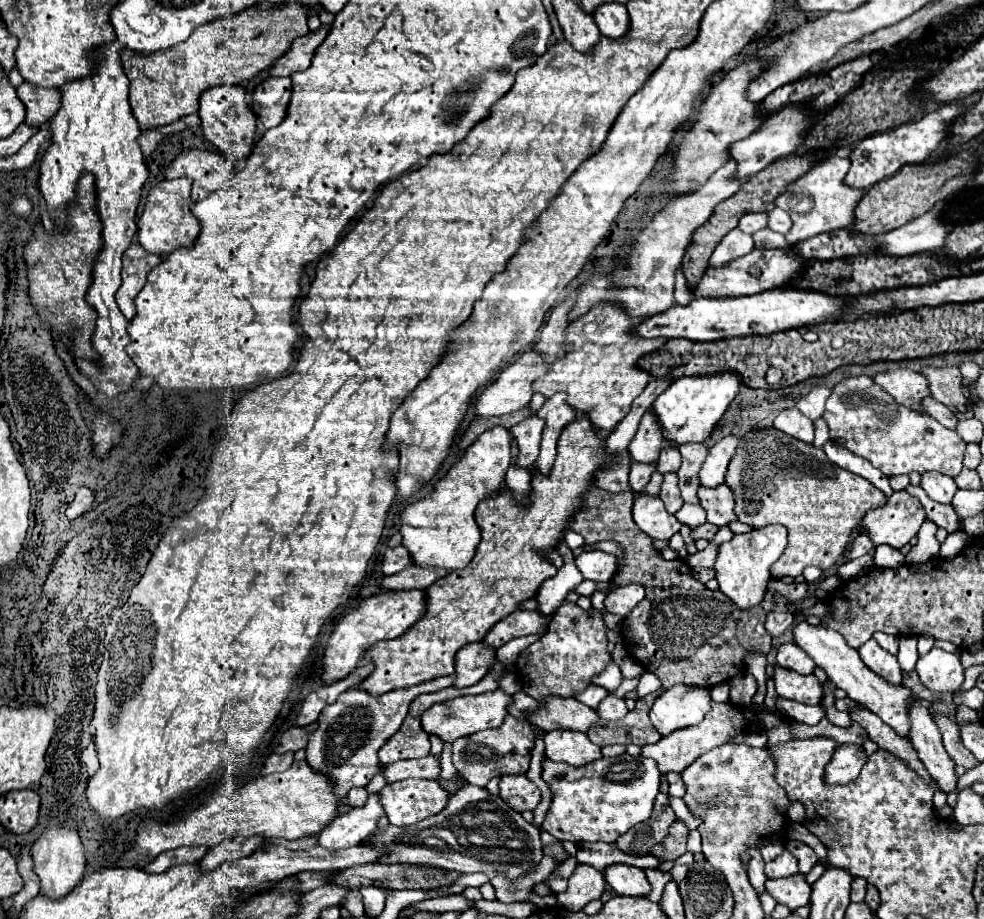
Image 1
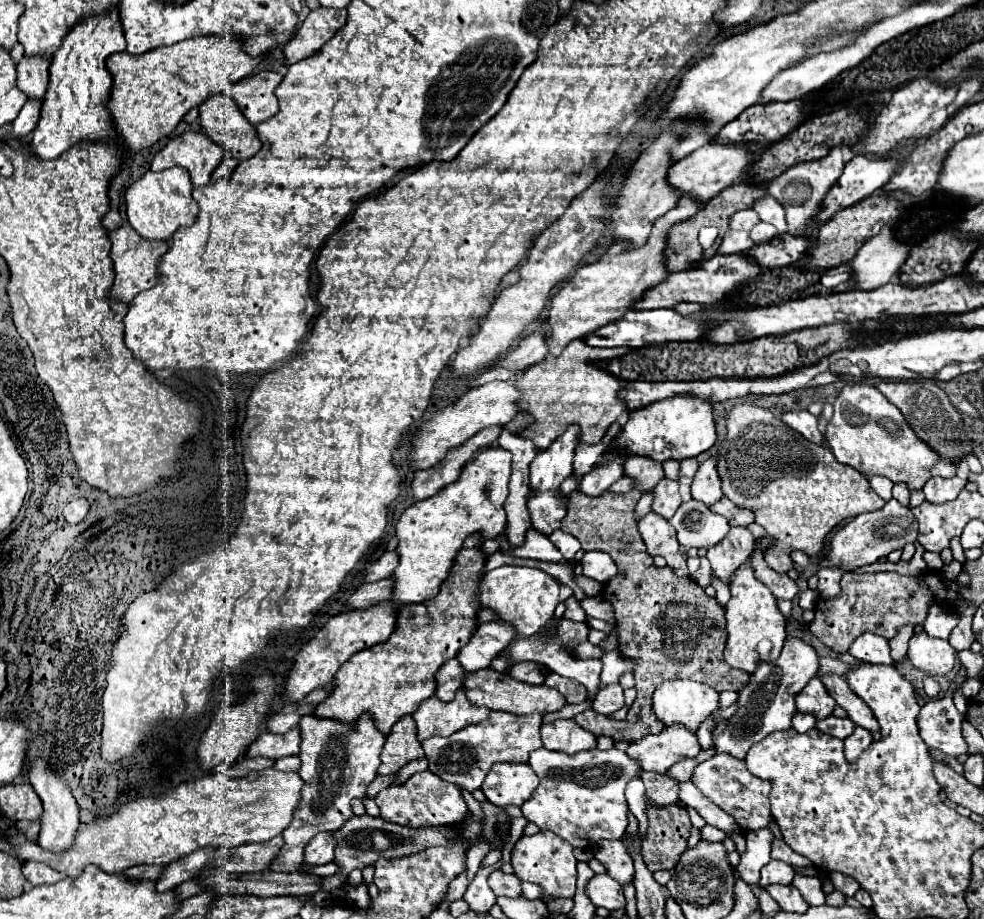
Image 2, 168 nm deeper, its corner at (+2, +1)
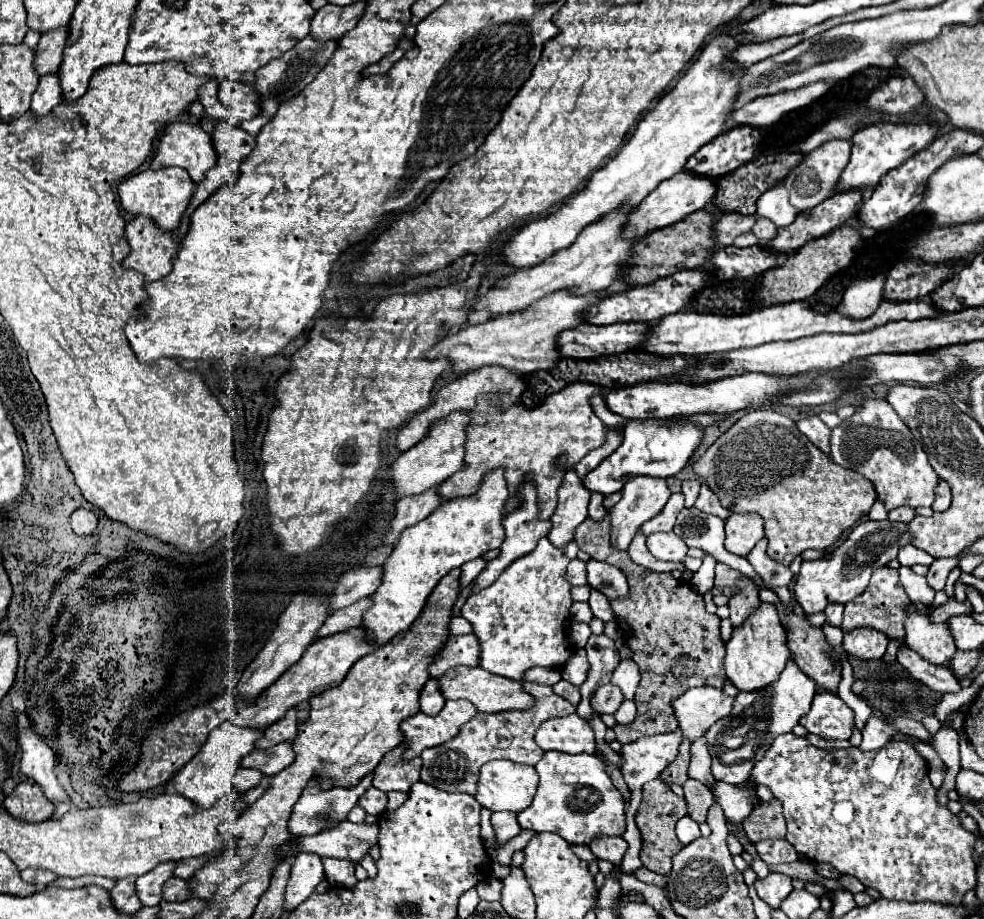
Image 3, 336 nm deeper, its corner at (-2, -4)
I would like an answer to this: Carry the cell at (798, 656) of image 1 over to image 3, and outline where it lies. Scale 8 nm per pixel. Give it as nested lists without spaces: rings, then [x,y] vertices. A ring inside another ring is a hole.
[[[792,656],[786,662],[780,678],[760,690],[740,692],[734,700],[734,708],[728,716],[718,720],[708,732],[708,750],[712,756],[712,774],[716,780],[738,784],[750,778],[750,768],[754,760],[760,760],[766,754],[766,748],[786,732],[792,732],[798,726],[800,718],[810,710],[812,698],[816,694],[816,684],[798,668]]]

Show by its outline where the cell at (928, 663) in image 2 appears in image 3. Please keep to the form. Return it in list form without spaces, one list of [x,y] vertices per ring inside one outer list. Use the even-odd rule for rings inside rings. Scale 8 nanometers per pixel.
[[[912,602],[910,616],[904,622],[906,628],[906,644],[918,656],[928,660],[936,666],[946,666],[954,654],[956,644],[952,634],[946,630],[944,624],[930,624],[928,622],[928,606]]]

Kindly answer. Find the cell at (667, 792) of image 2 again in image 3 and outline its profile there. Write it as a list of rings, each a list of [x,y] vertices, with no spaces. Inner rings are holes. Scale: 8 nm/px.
[[[684,738],[682,744],[680,744],[680,752],[678,752],[674,764],[670,764],[660,774],[660,780],[666,782],[668,786],[672,786],[672,784],[684,786],[684,782],[688,780],[688,764],[690,764],[690,740]]]

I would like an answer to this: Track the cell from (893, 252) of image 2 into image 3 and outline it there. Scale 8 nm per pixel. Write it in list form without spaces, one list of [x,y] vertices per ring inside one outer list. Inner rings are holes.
[[[884,274],[852,280],[842,296],[842,312],[854,318],[874,314],[874,308],[878,308],[880,300],[884,298],[884,284],[886,284]]]

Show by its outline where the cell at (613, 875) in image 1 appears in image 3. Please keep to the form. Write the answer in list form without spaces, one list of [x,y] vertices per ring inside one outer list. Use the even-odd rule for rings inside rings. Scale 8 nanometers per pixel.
[[[602,836],[602,840],[594,840],[594,844],[590,844],[590,850],[596,854],[598,860],[622,864],[628,844],[624,838],[618,838],[618,836]]]

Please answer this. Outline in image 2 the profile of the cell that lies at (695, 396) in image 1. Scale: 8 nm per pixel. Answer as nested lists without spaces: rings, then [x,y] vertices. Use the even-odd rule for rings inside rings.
[[[674,397],[664,399],[658,403],[652,403],[650,407],[644,407],[642,411],[632,411],[628,423],[622,427],[622,431],[614,439],[614,457],[650,457],[658,463],[664,463],[668,459],[682,461],[700,455],[702,451],[710,449],[716,441],[714,431],[714,417],[712,417],[712,405],[702,399],[694,397]]]

